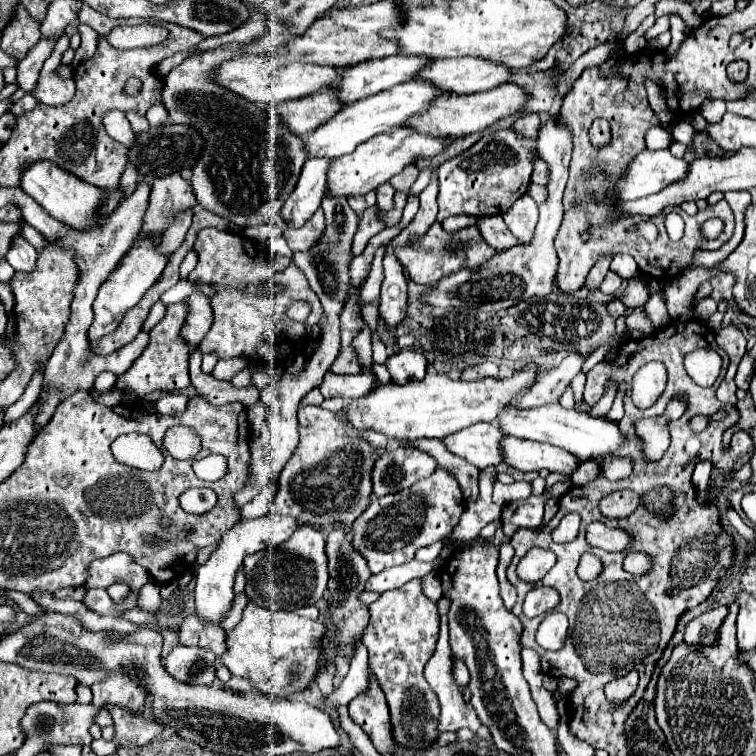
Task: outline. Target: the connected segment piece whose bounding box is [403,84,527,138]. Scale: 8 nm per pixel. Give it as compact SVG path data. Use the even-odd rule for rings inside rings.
M501 84L497 88L491 88L485 92L475 92L475 94L465 94L465 96L441 94L441 96L437 96L437 100L433 100L429 104L429 108L425 112L411 116L403 126L417 130L419 134L433 136L433 138L459 138L465 134L481 132L487 126L491 126L511 114L519 114L525 100L527 100L527 94L515 84Z

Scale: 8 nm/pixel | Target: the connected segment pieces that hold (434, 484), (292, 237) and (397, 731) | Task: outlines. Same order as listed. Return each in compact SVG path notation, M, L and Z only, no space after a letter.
M437 466L437 470L431 476L421 478L411 488L373 498L369 508L353 524L353 546L357 546L361 554L365 554L369 568L377 574L385 568L413 560L419 548L429 546L441 540L443 536L451 534L463 510L465 498L459 482L447 468Z
M227 44L221 46L221 50L217 48L183 60L165 78L163 102L171 122L181 122L185 126L193 122L193 126L205 134L205 154L201 154L201 162L193 168L191 186L199 206L209 212L219 214L241 228L265 222L275 224L283 230L283 236L293 252L309 250L309 246L317 244L317 238L321 238L321 230L325 228L323 210L319 208L301 230L285 230L279 218L279 210L285 198L293 192L293 186L297 186L303 166L301 138L293 138L281 122L273 122L273 114L269 114L269 118L261 118L259 106L253 106L243 98L233 98L233 94L225 94L225 90L217 90L217 86L205 78L217 62L225 62L225 58L235 58L237 54L241 54L241 44Z
M411 580L397 590L381 594L377 602L369 604L369 612L371 622L363 644L369 650L369 666L387 696L393 740L403 748L427 750L439 736L439 702L423 678L423 666L433 656L437 638L437 606L423 594L421 580Z

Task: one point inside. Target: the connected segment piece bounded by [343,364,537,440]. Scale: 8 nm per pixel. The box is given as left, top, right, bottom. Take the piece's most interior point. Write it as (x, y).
(435, 406)

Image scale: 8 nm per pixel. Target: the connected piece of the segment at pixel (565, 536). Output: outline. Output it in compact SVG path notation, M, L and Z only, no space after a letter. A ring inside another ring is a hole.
M567 514L561 520L559 528L553 532L553 542L571 542L579 534L579 524L581 524L579 514Z

